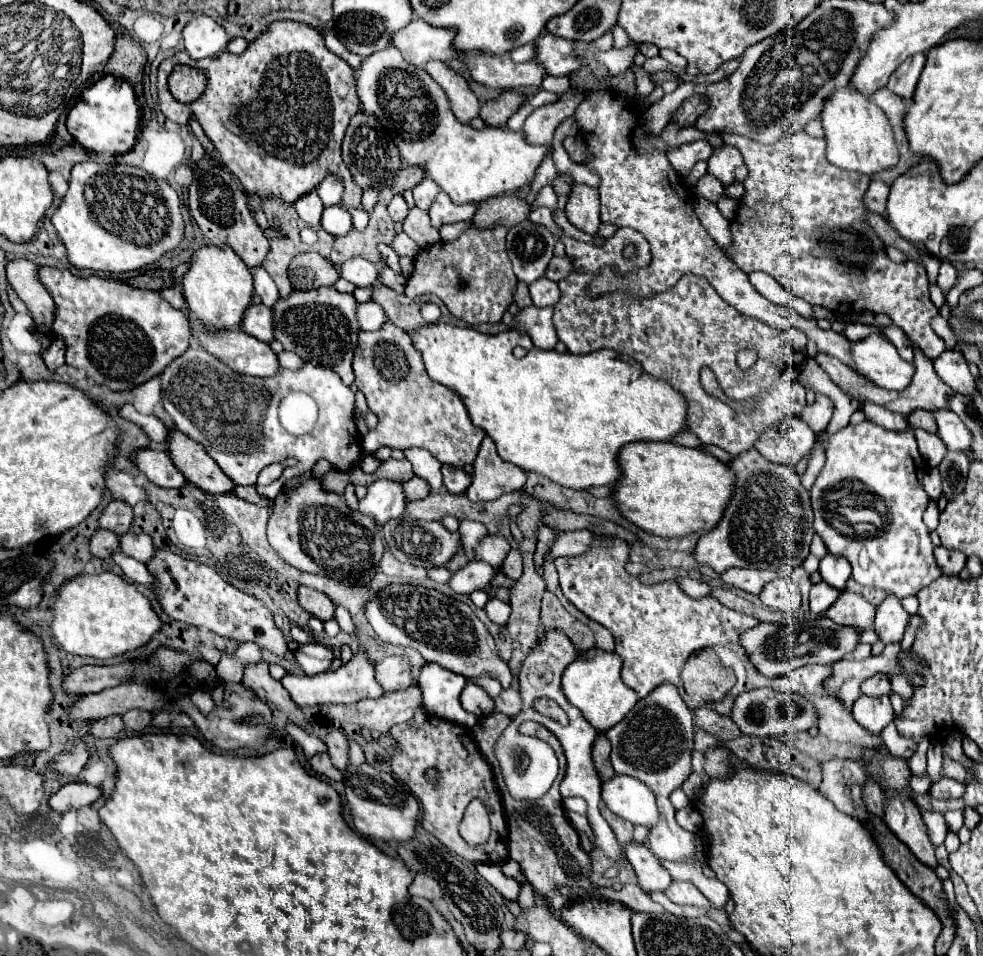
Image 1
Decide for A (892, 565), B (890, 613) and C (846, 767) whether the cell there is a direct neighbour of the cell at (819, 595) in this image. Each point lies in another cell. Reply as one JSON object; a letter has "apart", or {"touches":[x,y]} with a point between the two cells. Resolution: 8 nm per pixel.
{"A":"apart","B":"apart","C":"apart"}

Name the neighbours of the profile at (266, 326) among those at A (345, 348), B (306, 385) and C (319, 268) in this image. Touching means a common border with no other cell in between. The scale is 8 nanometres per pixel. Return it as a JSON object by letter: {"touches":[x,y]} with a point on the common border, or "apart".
{"A":{"touches":[272,322]},"B":"apart","C":"apart"}

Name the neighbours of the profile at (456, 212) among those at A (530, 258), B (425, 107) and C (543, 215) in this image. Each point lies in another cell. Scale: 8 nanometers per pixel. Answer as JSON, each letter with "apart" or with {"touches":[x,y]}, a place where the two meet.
{"A":"apart","B":{"touches":[456,203]},"C":"apart"}

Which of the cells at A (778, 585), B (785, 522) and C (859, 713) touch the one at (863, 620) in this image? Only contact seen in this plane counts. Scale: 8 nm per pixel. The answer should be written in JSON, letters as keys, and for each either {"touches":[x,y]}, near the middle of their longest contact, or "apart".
{"A":"apart","B":"apart","C":"apart"}

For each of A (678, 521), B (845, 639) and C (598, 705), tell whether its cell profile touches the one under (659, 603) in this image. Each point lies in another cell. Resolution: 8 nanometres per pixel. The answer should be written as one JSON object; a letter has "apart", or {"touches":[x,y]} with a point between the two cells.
{"A":"apart","B":{"touches":[740,638]},"C":{"touches":[622,678]}}

